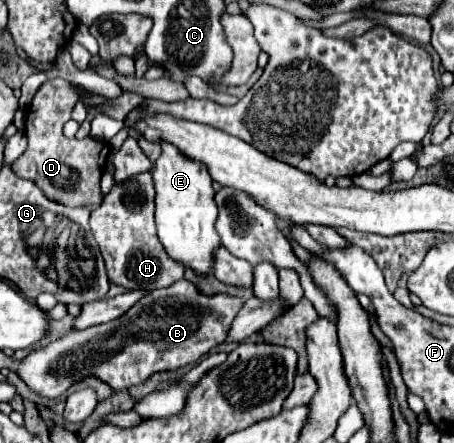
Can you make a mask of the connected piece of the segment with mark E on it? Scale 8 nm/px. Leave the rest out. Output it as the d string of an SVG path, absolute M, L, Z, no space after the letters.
M159 141L161 155L153 163L153 185L155 185L155 221L159 241L165 245L167 253L193 269L199 275L209 275L213 265L213 251L221 245L215 231L217 205L213 201L213 187L209 171L201 161L189 161L173 143Z

